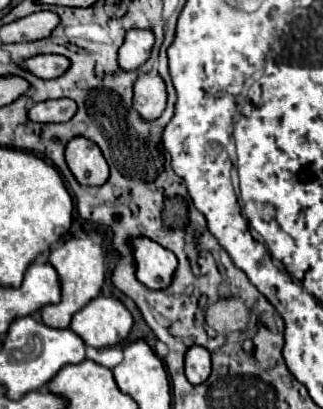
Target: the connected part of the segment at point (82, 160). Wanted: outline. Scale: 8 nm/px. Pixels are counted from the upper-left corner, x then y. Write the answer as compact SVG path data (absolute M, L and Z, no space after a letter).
M72 138L66 146L66 164L78 184L102 186L108 180L108 164L100 148L86 138Z

